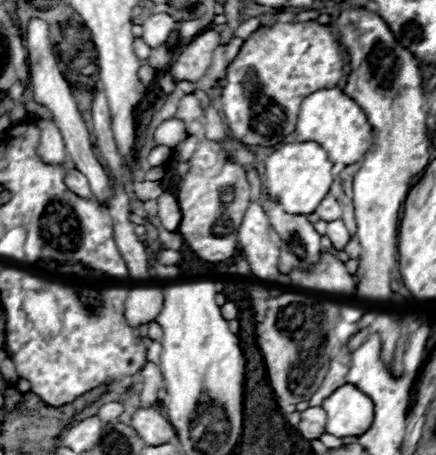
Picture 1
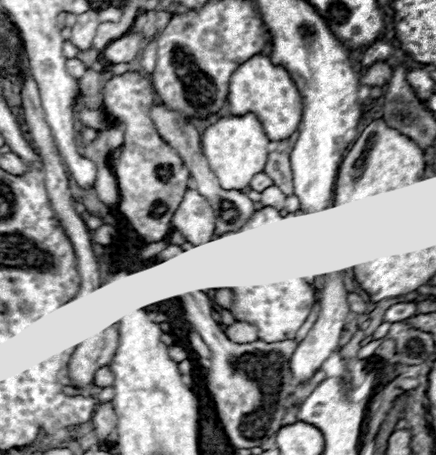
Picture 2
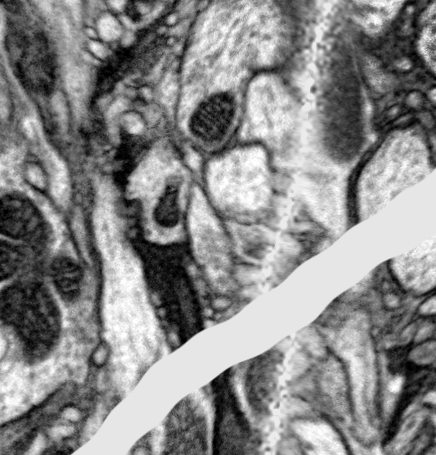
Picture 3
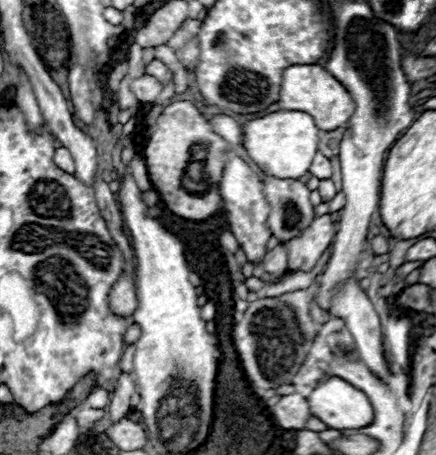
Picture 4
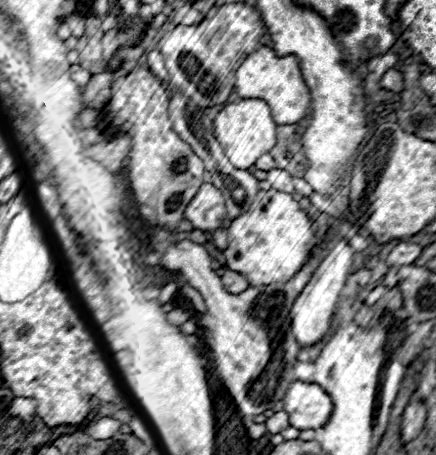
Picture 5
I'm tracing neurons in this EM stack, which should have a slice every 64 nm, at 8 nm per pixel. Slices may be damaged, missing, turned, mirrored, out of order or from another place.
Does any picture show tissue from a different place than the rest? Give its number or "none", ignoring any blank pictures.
none

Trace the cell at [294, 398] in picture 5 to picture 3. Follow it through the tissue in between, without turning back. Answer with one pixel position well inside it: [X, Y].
[325, 448]

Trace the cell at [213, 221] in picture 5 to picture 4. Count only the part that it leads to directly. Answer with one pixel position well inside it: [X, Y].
[248, 211]

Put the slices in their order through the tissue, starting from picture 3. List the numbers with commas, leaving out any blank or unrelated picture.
3, 4, 1, 2, 5

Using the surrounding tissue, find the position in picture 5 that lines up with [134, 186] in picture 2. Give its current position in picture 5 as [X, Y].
[152, 182]

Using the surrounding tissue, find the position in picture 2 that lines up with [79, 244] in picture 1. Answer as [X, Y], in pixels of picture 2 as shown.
[17, 221]

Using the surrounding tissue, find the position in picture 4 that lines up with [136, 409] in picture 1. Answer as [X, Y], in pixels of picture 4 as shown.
[108, 416]

